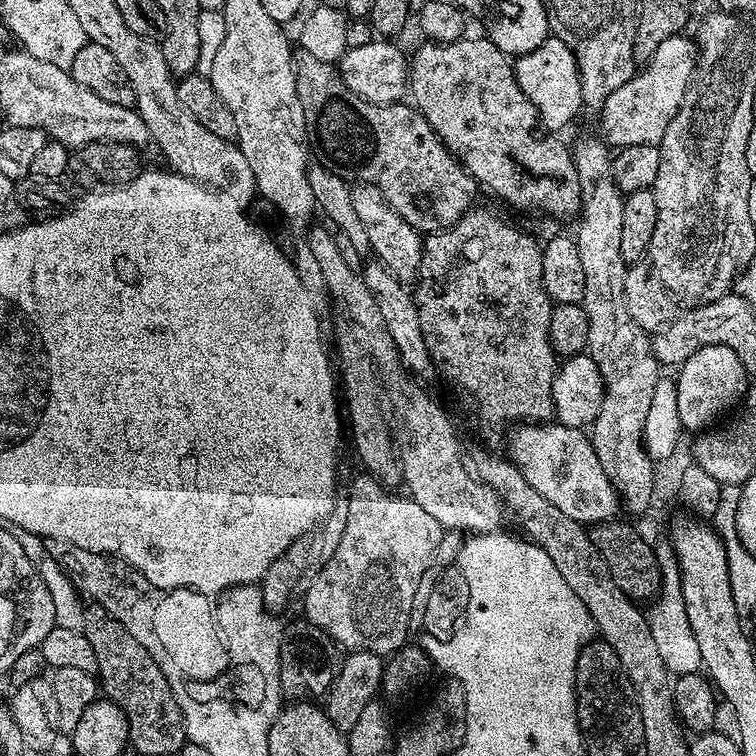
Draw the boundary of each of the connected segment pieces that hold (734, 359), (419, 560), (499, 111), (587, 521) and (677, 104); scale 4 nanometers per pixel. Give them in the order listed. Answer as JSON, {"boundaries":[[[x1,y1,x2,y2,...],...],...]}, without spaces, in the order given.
{"boundaries":[[[706,346,694,354,679,367,676,376,678,390,678,416,685,431,701,432,713,427,726,410,743,399,747,392,750,377,738,354,728,346]],[[357,475,349,488,349,514,346,517,346,530,342,530,342,538,338,541,338,550,334,550,334,558,330,558,330,562,322,566,322,574,314,578,310,590,302,597,304,612,308,615,307,623,319,628,348,652,373,652,387,657,399,652,409,643,407,623,411,603,417,592,418,582,421,581,426,566,430,565,434,550,446,531,411,496,395,496,396,494,385,488,375,476]],[[487,38,468,39,449,44,424,42,416,53,411,53,408,70,411,103,424,115,426,122,438,130,440,139,476,179,477,185,484,187,485,184,494,195,516,208,533,208,540,212,536,214,557,216,568,222,580,211,580,179,572,161,572,148,566,146,561,152,511,152,508,149,512,140,516,140,520,148,528,148,535,142,536,132,528,125,534,120,532,103,516,80,516,70,508,53]],[[524,422,513,428,507,455,551,505,585,526,611,520,621,511,620,493,606,478,591,439,581,429,559,422]],[[681,34,666,38,666,42,654,50,651,60,630,78,630,82,626,82,626,86,618,86,618,90,614,90,614,94,610,94,610,98,600,105,599,135,613,149,639,144,659,145,660,139,666,134,666,126,670,126,674,114,678,114,684,105,688,83,696,72,696,41,689,37,687,40,686,37]]]}

